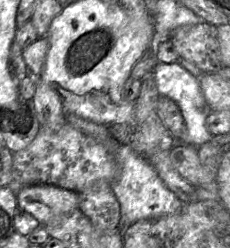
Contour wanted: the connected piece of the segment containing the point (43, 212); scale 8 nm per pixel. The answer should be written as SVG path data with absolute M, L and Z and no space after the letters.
M32 185L16 194L17 206L31 214L41 226L79 210L79 193L51 185Z

